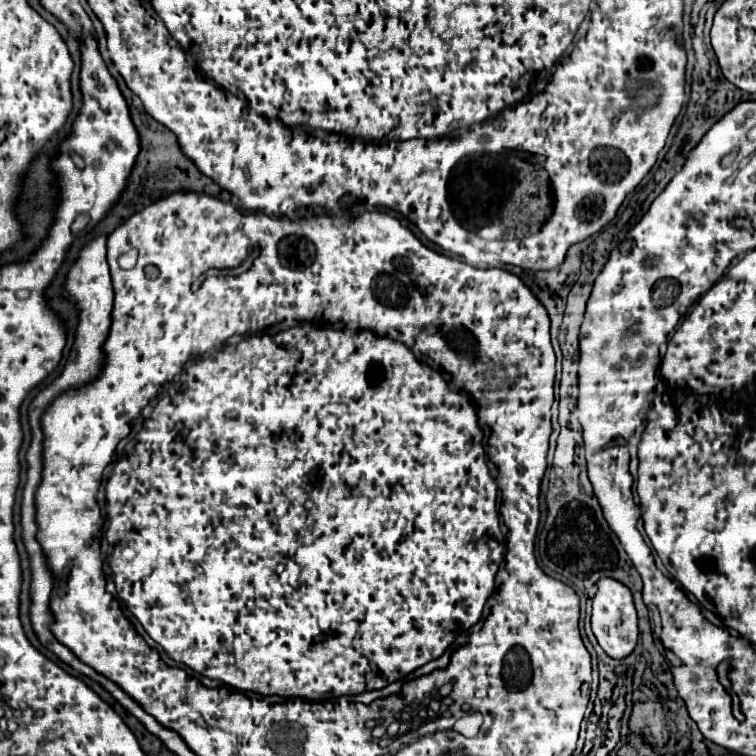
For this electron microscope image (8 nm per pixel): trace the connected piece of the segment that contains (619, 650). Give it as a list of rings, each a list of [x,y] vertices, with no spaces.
[[[603,577],[597,583],[597,593],[593,597],[593,613],[591,613],[591,629],[603,647],[603,651],[613,659],[627,657],[637,645],[637,611],[633,603],[633,593],[621,581],[613,581],[613,577]]]

